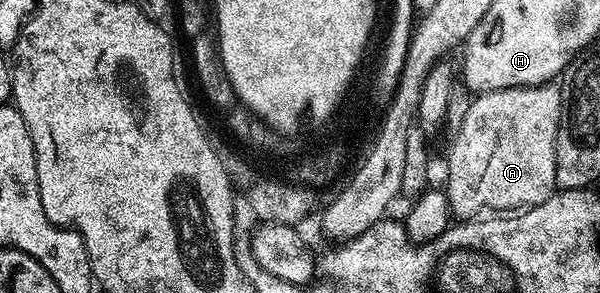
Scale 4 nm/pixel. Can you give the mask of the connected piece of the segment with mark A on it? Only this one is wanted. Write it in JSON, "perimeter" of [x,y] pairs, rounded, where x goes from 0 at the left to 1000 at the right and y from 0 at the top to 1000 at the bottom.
{"perimeter":[[[922,276],[902,294],[862,294],[798,321],[785,345],[763,457],[755,461],[750,543],[743,553],[740,645],[758,747],[783,751],[802,734],[808,703],[852,703],[852,720],[898,703],[913,683],[927,638],[927,464],[933,423],[935,290]]]}

